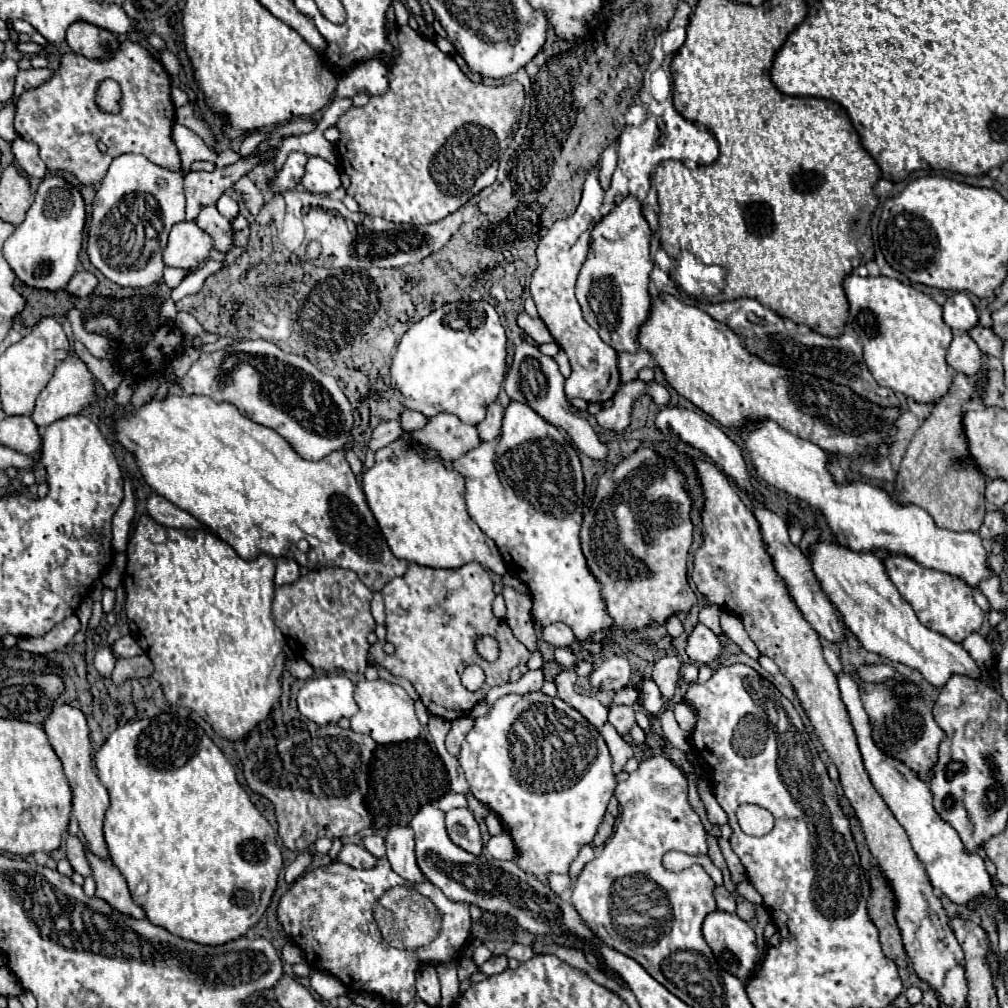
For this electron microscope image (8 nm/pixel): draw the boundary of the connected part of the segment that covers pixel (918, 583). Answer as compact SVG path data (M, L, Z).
M888 557L884 559L884 565L892 583L898 587L900 595L912 605L922 625L946 635L956 643L964 641L970 633L980 629L982 609L976 605L972 597L972 589L964 581L948 573L926 569L916 561L910 561L910 557Z

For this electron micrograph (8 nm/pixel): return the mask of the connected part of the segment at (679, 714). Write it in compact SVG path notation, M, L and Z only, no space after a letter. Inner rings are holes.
M682 701L675 705L673 712L676 721L678 721L678 725L680 725L684 731L691 732L694 728L694 723L696 723L694 711L692 711L688 705L684 705Z

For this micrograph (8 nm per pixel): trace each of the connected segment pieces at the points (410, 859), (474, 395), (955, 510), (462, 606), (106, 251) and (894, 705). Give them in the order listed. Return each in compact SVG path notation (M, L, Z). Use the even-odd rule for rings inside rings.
M392 825L386 831L386 857L392 869L406 881L424 881L414 857L414 833L410 827Z
M468 301L468 303L448 303L428 317L412 325L394 355L392 361L392 381L396 389L404 397L404 407L412 411L420 411L426 417L438 413L454 413L464 423L478 425L484 415L486 407L496 401L502 381L506 375L506 333L500 323L498 313L486 301Z
M966 375L954 377L948 395L936 403L932 415L914 433L894 481L894 497L898 497L898 501L926 509L938 527L952 531L978 531L986 513L986 477L978 469L974 469L970 461L960 463L960 459L966 457L968 451L966 439L962 435L960 407L964 401L972 399L978 393L978 381L972 383Z
M408 563L406 573L386 583L380 593L386 607L386 641L394 645L394 655L388 655L382 643L374 643L370 647L370 663L378 661L392 675L408 679L420 695L420 701L436 717L454 721L470 715L472 707L484 701L492 687L508 683L512 667L526 663L530 657L530 651L512 635L510 627L492 615L494 585L488 571L478 563L468 563L458 569L430 569ZM454 575L460 581L456 587L450 583ZM482 635L498 641L500 653L496 663L488 663L478 655L476 637ZM468 665L480 665L486 673L486 685L476 693L470 693L460 683L460 675Z
M177 123L172 128L172 138L181 156L180 171L164 171L164 167L148 163L142 155L120 155L110 163L108 173L94 195L86 251L92 265L122 287L154 289L160 285L164 271L162 251L166 247L168 233L176 223L184 221L182 181L188 165L192 161L212 161L222 167L245 158L232 150L220 157L204 143L202 137Z
M888 679L884 683L874 683L870 691L862 691L864 709L874 725L874 739L884 753L904 761L922 779L928 779L930 765L936 761L938 743L946 737L946 733L936 725L936 721L932 717L932 707L928 707L928 703L922 697L918 697L918 699L896 697L890 693L892 685L894 685L894 681Z

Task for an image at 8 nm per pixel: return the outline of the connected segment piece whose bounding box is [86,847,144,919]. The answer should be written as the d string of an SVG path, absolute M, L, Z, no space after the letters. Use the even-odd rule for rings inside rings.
M86 847L86 859L92 869L92 877L96 881L96 897L110 903L114 909L118 909L124 915L132 915L136 919L144 919L144 911L134 905L126 879L116 869L116 865L110 859L100 859Z

